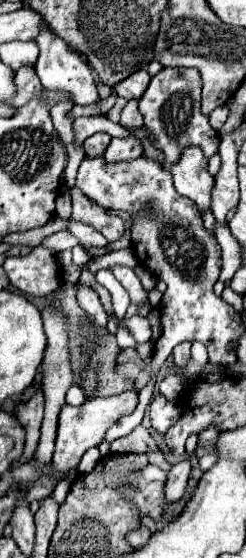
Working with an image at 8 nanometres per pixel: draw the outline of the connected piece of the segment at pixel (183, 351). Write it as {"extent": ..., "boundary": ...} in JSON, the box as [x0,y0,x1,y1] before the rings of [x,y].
{"extent":[175,341,191,370],"boundary":[[[185,341],[175,347],[175,364],[183,370],[187,366],[187,362],[191,360],[191,342]]]}

